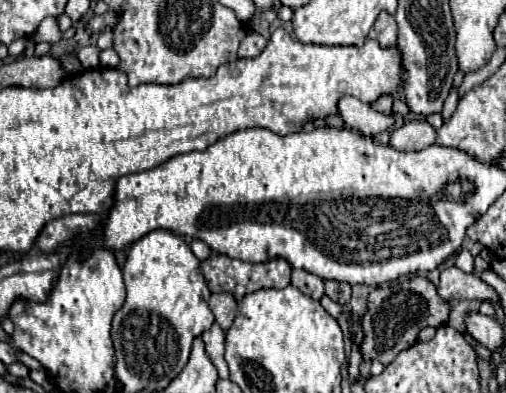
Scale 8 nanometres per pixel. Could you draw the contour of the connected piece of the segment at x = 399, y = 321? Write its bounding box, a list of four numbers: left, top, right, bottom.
[360,277,450,366]

